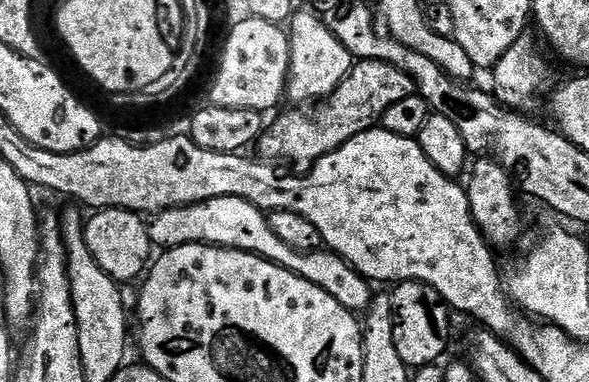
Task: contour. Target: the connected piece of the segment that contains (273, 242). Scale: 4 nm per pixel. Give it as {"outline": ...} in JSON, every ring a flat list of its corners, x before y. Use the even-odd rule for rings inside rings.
{"outline":[[216,196,212,200,204,200,196,204,174,206,171,210,155,213,153,218,154,223,151,221,148,226,150,241,155,247,162,246,158,248,163,251,180,248,184,244,204,244,205,246,223,246,229,250,243,250,249,254,259,254,264,260,276,264,320,288,324,288,324,292,328,292,328,296,332,296,332,300,336,300,341,306,348,308,351,314,355,316,361,315,370,307,371,283,361,274,355,272,339,254,325,248,312,251,288,248,288,244,284,244,284,240,280,240,280,236,276,236,276,232,272,232,272,224,267,211,248,204,248,200,236,196]]}

